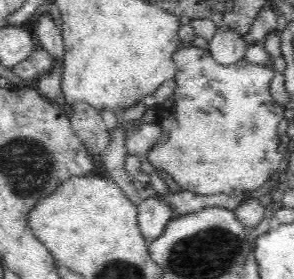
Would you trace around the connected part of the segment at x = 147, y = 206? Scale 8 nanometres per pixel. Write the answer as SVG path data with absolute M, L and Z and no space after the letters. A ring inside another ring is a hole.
M158 193L158 196L150 196L146 200L143 200L138 205L138 223L140 226L140 231L142 232L144 239L147 239L148 242L157 239L161 235L163 229L169 220L173 219L174 214L172 209L164 201L160 201L162 195Z

